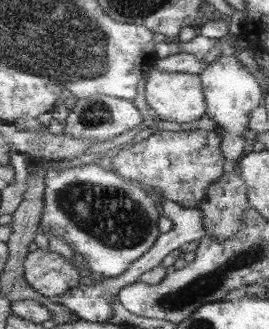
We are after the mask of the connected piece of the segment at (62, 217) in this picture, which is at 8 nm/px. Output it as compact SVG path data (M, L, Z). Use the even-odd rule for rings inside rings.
M92 161L77 167L47 169L45 183L44 211L39 228L42 233L49 231L72 247L86 259L88 267L104 277L120 277L131 265L138 261L159 239L162 230L159 228L160 213L154 205L154 199L144 187L128 185L128 179L122 178L112 168L106 170Z

